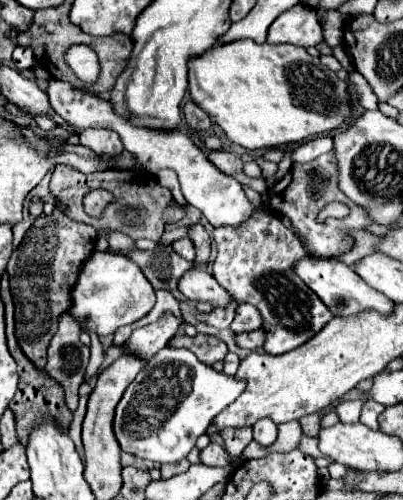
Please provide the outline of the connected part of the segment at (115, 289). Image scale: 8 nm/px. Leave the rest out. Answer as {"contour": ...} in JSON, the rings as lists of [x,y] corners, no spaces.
{"contour":[[[92,251],[90,259],[82,263],[82,271],[78,273],[78,283],[74,291],[70,293],[72,305],[70,311],[66,311],[74,321],[90,333],[96,333],[100,337],[114,335],[118,327],[134,323],[142,319],[156,303],[154,287],[148,279],[144,279],[142,269],[124,253],[112,253],[112,251]]]}

